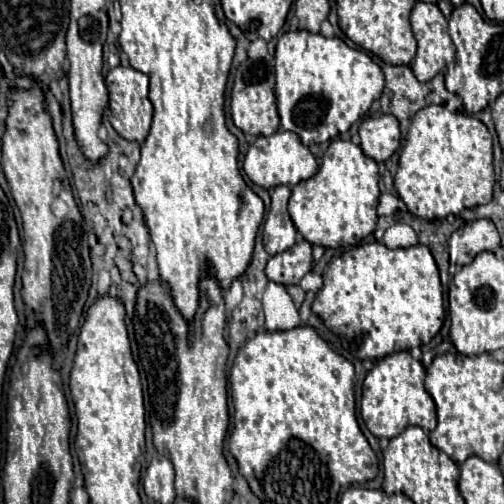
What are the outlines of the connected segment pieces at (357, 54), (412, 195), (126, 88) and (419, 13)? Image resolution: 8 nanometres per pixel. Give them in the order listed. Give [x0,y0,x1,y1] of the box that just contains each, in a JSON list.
[[275,30,385,146],[395,106,495,220],[105,66,153,144],[411,2,455,82]]

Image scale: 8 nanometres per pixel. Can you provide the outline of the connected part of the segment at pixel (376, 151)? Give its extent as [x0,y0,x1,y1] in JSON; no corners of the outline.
[359,114,401,162]

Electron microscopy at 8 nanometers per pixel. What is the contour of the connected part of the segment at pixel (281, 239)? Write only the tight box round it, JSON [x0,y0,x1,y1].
[263,186,297,256]

